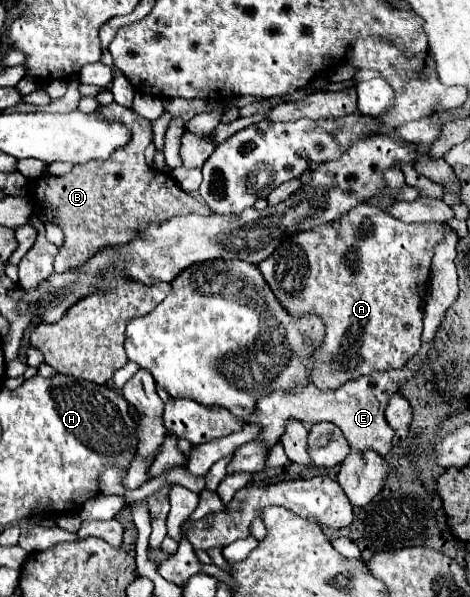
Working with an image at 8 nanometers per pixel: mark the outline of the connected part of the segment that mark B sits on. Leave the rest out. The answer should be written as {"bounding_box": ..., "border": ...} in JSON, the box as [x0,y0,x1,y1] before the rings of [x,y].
{"bounding_box":[40,103,210,273],"border":[[[118,103],[98,109],[112,121],[122,121],[132,129],[132,139],[126,149],[118,149],[114,157],[106,161],[90,161],[74,165],[64,177],[44,177],[40,183],[40,203],[52,205],[58,213],[58,227],[66,235],[66,245],[60,247],[54,271],[64,273],[68,269],[84,265],[96,251],[108,245],[124,245],[136,239],[148,225],[158,225],[176,215],[210,215],[204,203],[182,191],[170,175],[154,171],[144,161],[144,149],[152,143],[152,121],[140,117],[136,111]]]}

